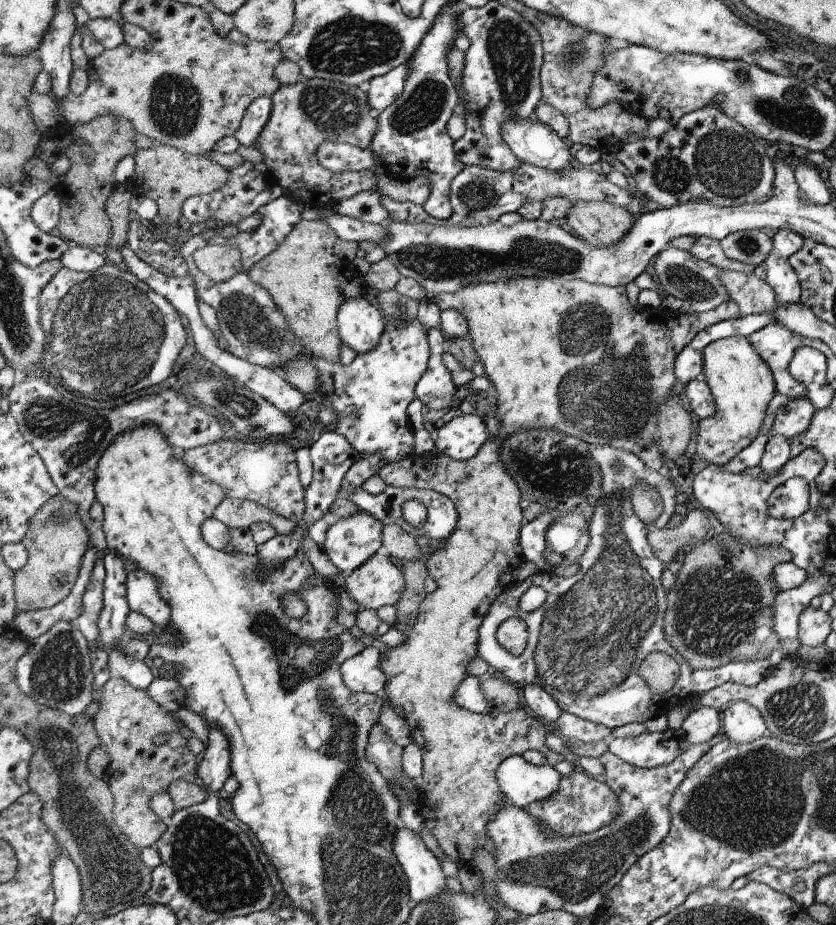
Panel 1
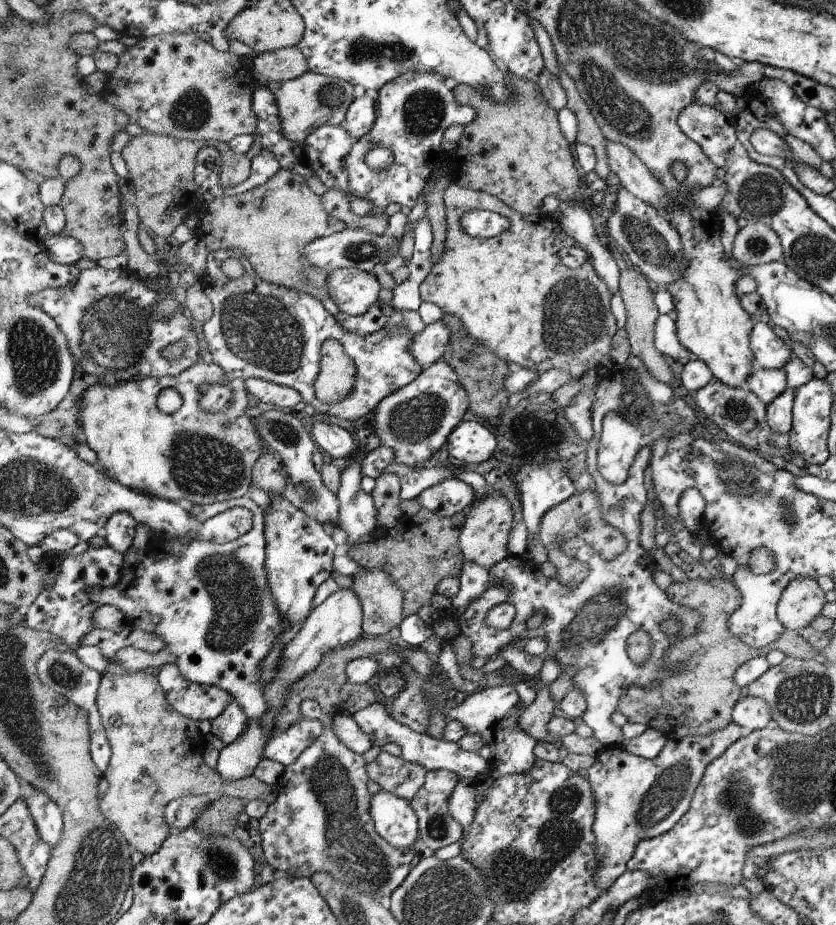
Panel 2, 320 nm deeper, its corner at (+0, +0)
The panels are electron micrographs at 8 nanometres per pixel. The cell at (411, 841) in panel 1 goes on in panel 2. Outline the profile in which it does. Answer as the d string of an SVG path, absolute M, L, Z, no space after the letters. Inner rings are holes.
M382 789L373 795L371 816L376 832L392 848L414 848L419 837L419 828L410 801Z

